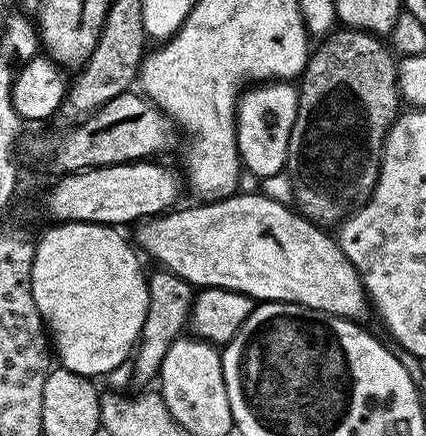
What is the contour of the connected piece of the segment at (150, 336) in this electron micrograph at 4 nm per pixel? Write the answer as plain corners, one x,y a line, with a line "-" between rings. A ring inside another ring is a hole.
157,268
154,271
154,274
150,273
147,278
149,285
147,316
131,358
134,368
133,382
137,384
149,382
152,378
154,381
160,375
163,356
167,356
171,344
182,337
184,330
181,329
186,329
189,316
193,312
195,287
167,269

